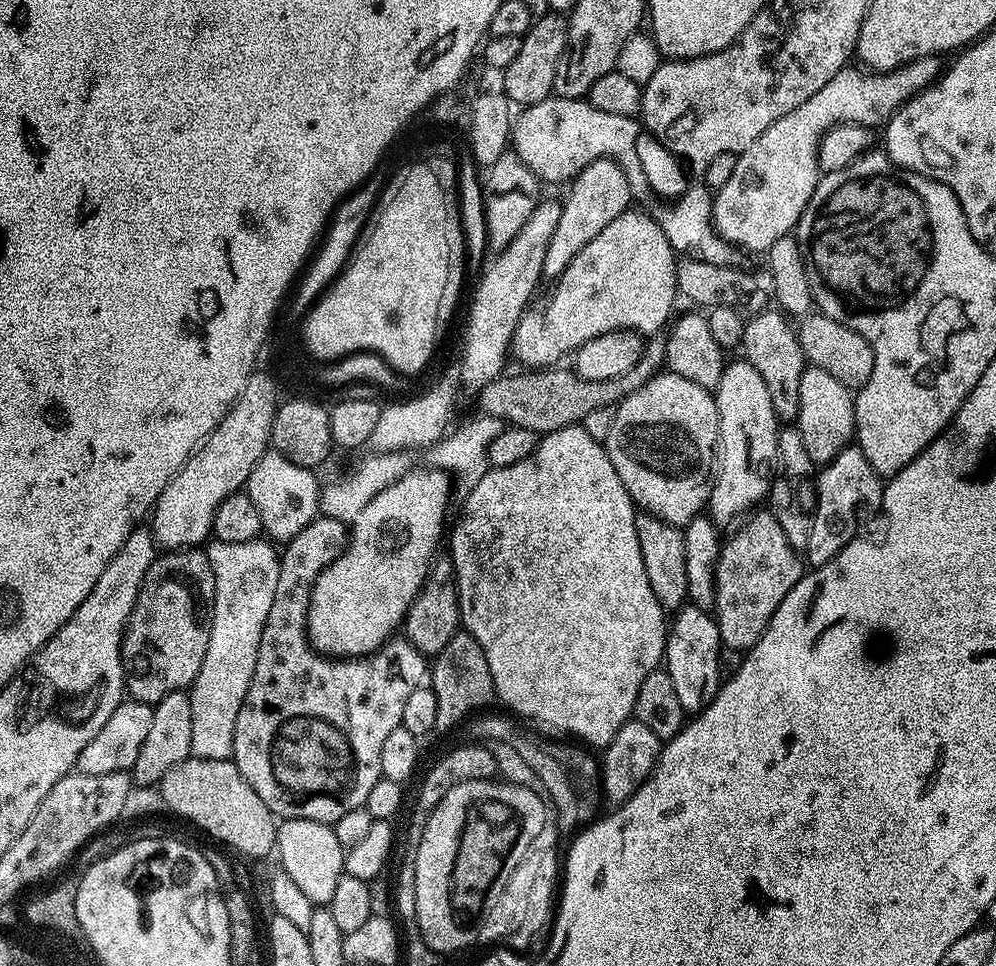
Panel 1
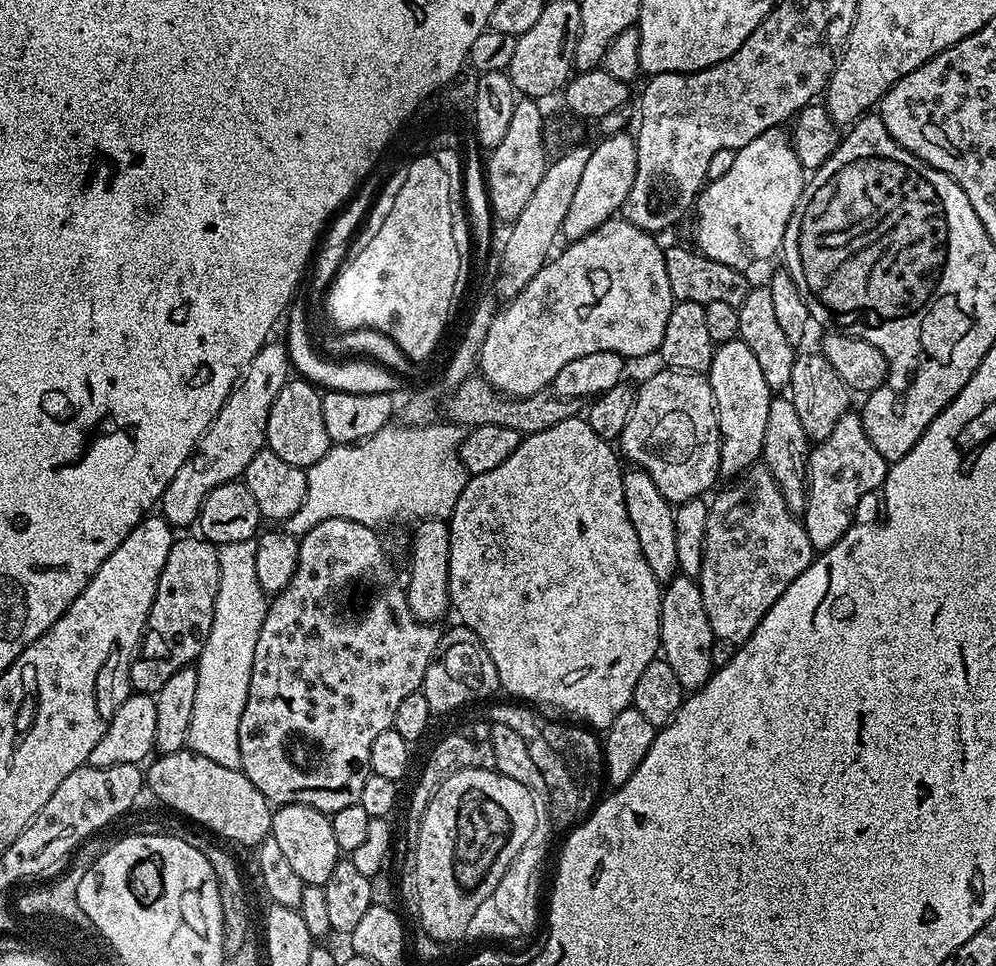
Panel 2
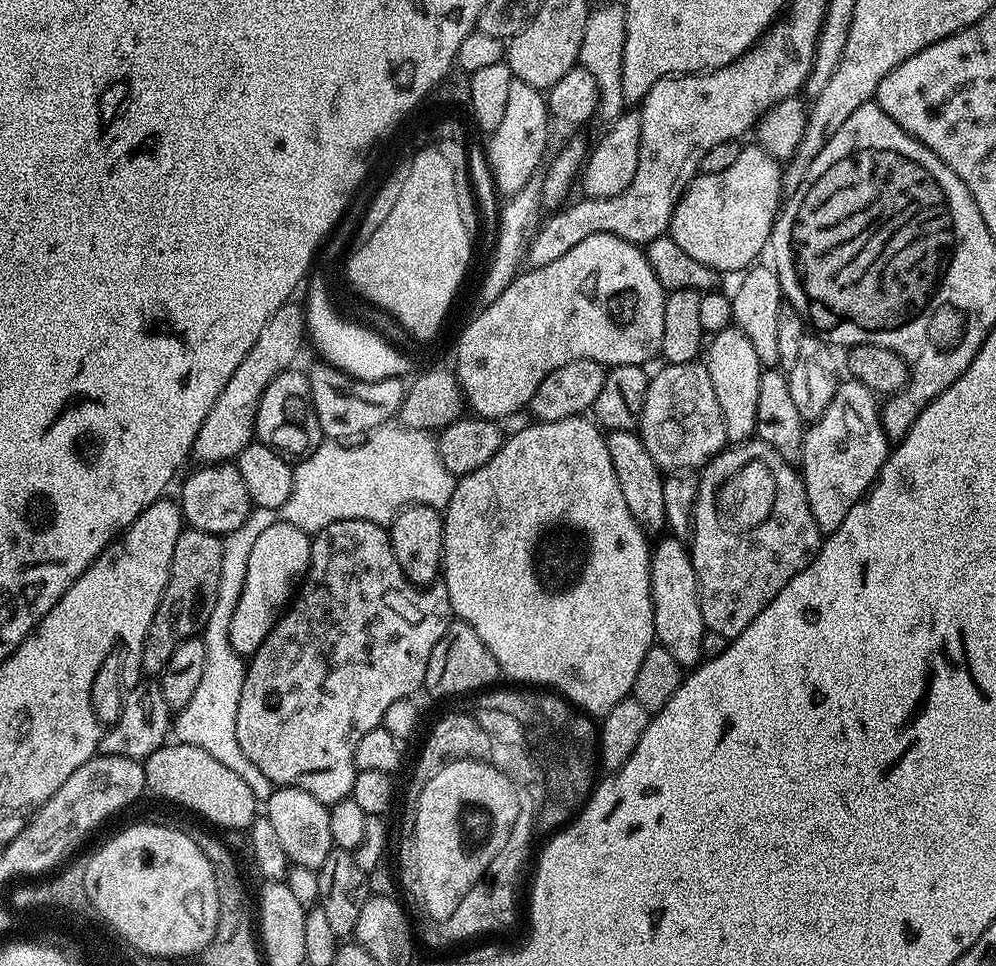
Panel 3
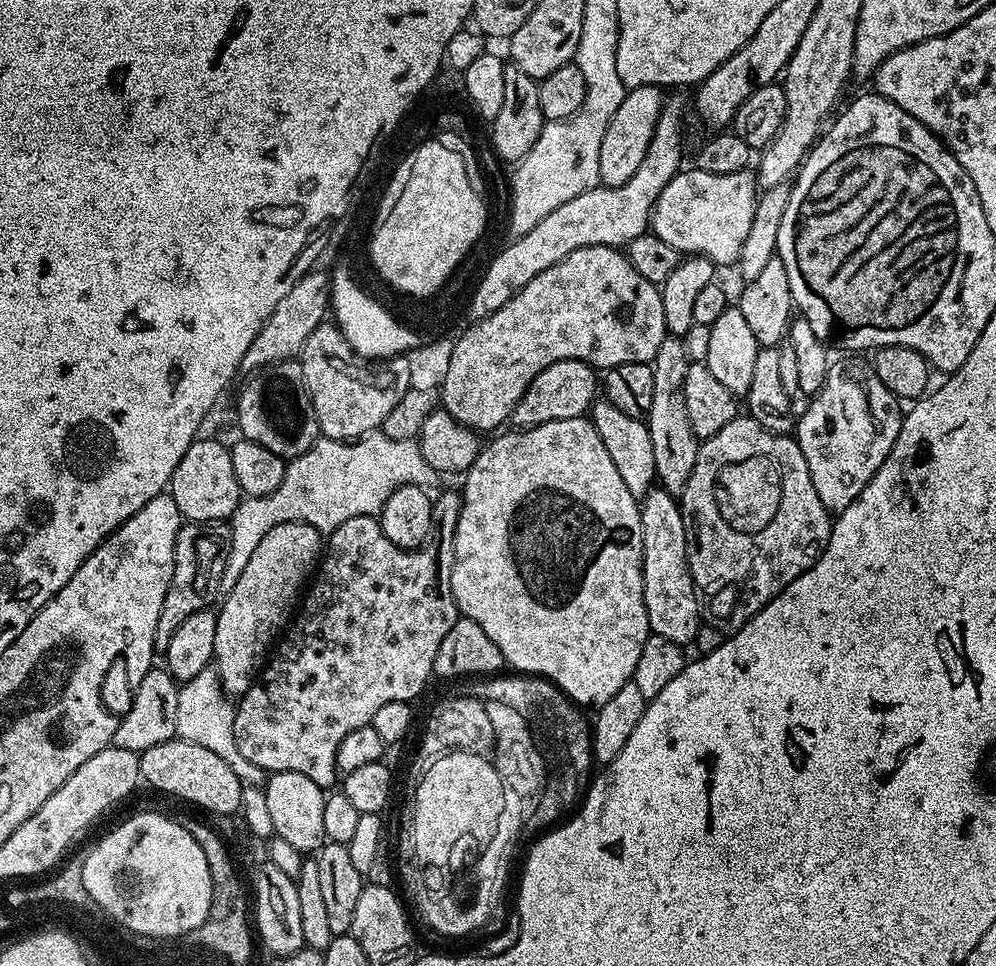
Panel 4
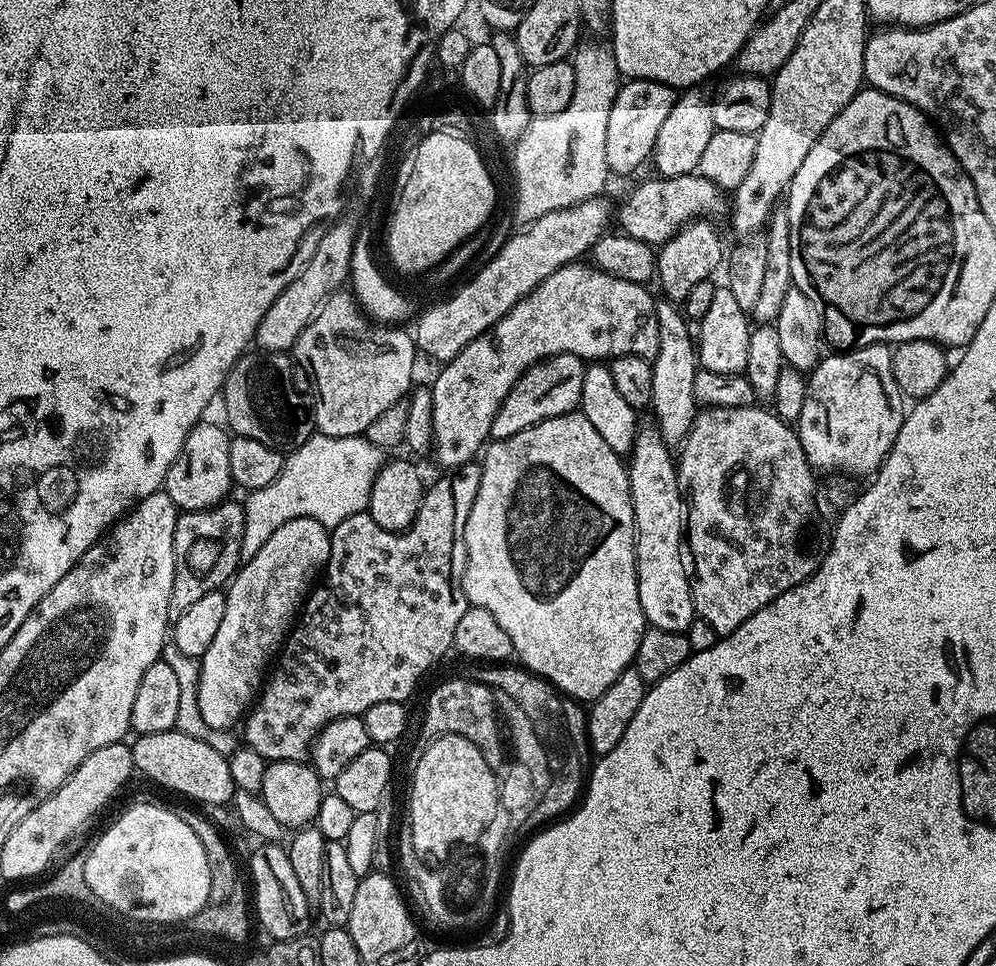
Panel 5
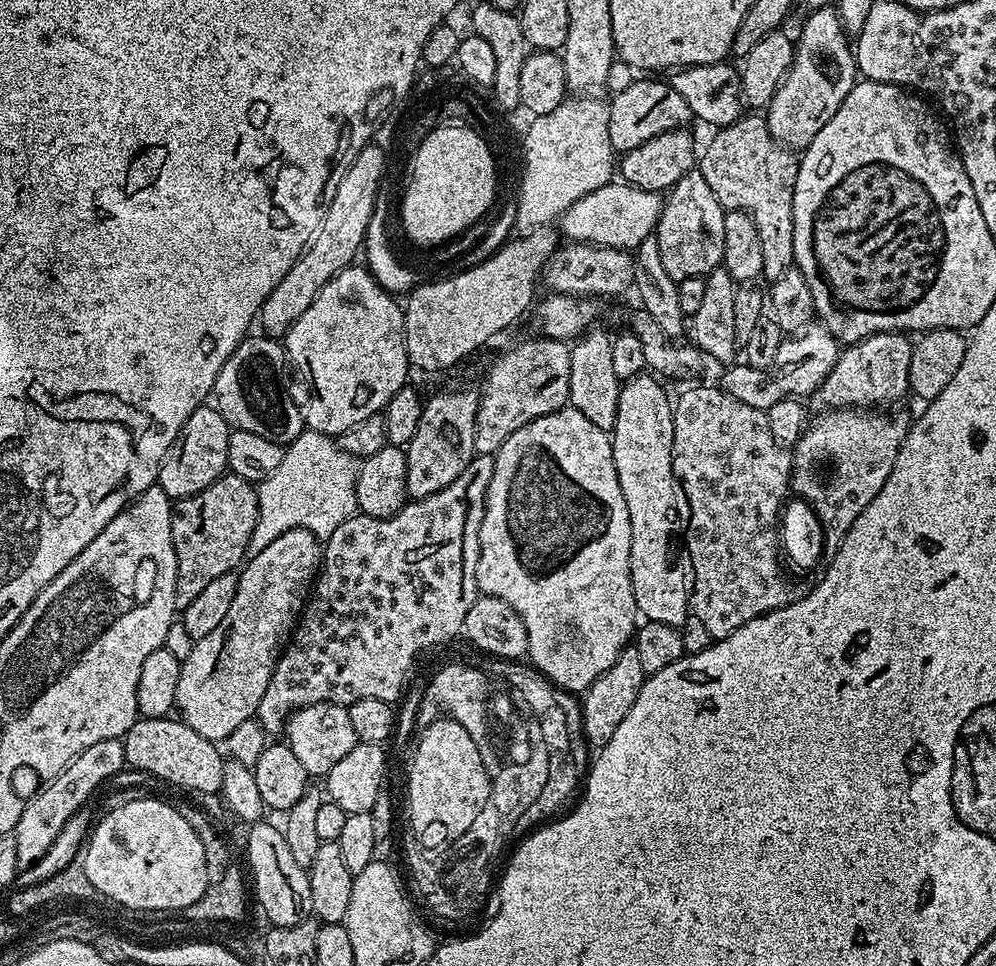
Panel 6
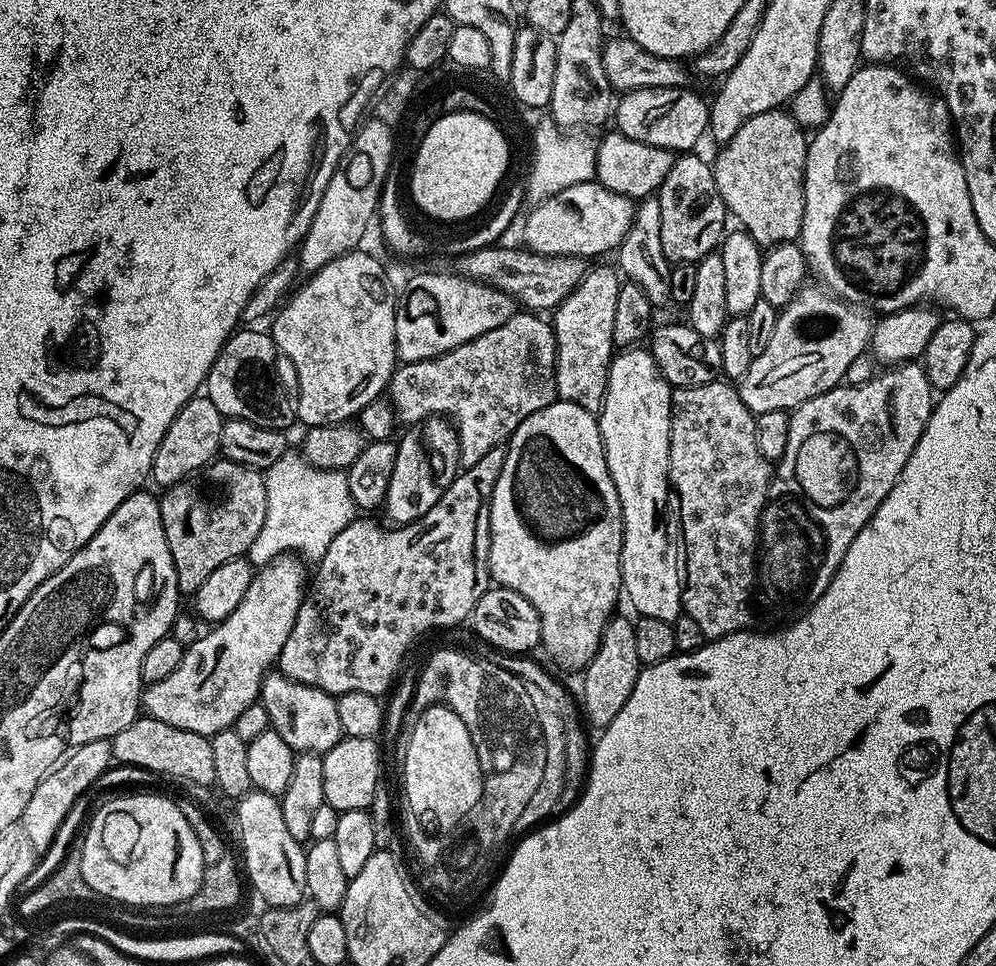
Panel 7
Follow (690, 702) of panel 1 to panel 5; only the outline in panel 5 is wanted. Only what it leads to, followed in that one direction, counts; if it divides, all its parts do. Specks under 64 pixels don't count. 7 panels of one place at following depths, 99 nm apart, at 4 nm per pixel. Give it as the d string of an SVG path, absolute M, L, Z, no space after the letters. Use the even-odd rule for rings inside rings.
M654 426L641 427L632 439L632 450L626 460L630 498L636 523L636 581L638 598L644 611L644 619L658 630L674 630L687 633L690 622L697 619L696 608L692 604L692 555L686 539L688 506L678 475L678 464L673 449L660 437Z

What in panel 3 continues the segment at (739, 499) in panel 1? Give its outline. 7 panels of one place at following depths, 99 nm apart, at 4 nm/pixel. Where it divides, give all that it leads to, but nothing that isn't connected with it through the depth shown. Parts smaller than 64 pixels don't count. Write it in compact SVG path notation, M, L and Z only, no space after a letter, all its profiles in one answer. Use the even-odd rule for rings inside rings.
M735 326L715 333L707 341L706 355L702 363L710 374L710 386L714 386L714 394L722 410L729 441L743 442L753 439L758 414L758 382L762 365L758 354L754 354L754 345L750 343L750 338L746 338L746 334L742 334L742 330Z

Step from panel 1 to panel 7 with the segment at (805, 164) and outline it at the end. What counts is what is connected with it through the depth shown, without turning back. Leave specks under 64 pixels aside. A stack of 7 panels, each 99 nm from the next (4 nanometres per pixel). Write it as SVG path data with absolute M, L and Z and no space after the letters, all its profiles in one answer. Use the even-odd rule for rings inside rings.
M595 179L578 182L578 186L566 186L550 198L539 201L536 208L524 220L524 240L527 251L543 256L600 256L603 252L615 253L630 222L636 213L632 197L614 194Z

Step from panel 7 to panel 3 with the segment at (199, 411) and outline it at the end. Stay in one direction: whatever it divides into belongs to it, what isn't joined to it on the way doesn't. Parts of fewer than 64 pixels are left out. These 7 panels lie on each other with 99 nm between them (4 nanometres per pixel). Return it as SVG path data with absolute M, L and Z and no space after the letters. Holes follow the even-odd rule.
M235 463L209 464L195 469L184 480L180 488L178 503L187 527L197 528L218 537L225 537L238 530L246 518L250 518L254 507L250 494L246 490L246 482L242 482L242 474Z

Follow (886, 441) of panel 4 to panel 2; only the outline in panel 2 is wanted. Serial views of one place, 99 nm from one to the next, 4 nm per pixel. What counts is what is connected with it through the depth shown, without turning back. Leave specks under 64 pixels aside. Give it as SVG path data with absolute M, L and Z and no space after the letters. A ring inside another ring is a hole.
M849 410L842 418L838 418L838 426L834 426L830 438L819 441L808 454L808 498L802 509L802 519L813 553L830 550L830 546L834 546L834 542L838 542L842 534L846 534L846 530L852 527L857 519L856 507L859 506L860 499L875 488L876 491L883 489L889 467L889 461L885 460L882 454L878 454L874 442L870 442L870 438L865 434L864 421L857 413L855 416L855 411Z

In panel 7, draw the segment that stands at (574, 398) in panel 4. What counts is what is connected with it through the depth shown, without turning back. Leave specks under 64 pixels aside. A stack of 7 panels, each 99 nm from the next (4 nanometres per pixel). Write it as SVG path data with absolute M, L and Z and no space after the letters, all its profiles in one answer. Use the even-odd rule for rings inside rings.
M517 310L512 313L512 316L506 322L502 322L502 326L498 326L494 330L490 330L486 334L482 334L478 338L474 338L470 342L466 342L446 354L435 356L422 362L401 363L392 374L392 381L386 389L386 396L387 399L392 401L392 410L396 413L396 419L401 425L411 426L418 423L419 420L425 420L428 416L442 416L451 420L453 428L456 429L456 438L460 443L460 467L461 469L469 468L470 466L474 466L474 462L479 462L488 451L501 447L505 442L511 440L514 430L523 420L530 418L530 414L534 414L538 410L550 406L552 401L557 399L556 335L552 333L551 323L543 315L531 310Z

